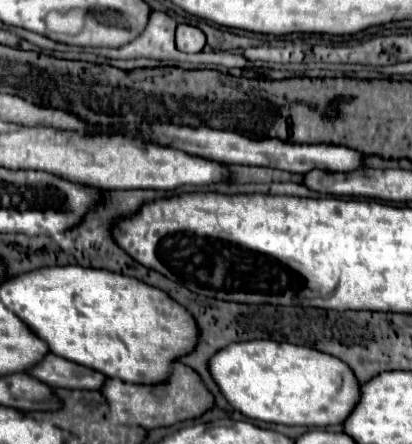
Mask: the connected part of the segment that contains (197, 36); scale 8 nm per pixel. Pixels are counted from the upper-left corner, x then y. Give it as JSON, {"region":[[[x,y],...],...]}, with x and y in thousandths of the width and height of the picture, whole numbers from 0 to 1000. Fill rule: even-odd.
{"region":[[[437,54],[427,63],[427,108],[437,117],[485,117],[495,99],[500,99],[500,81],[476,59]]]}

